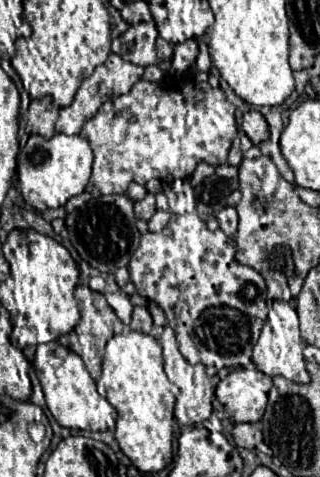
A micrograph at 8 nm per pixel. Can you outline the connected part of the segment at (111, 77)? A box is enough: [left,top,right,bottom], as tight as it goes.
[55,54,143,136]

